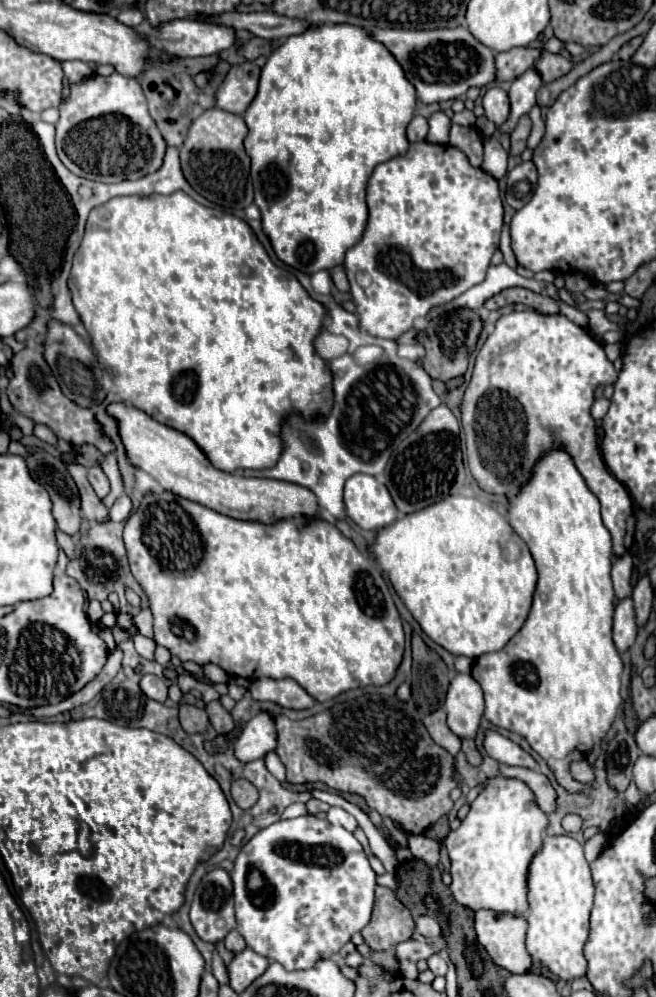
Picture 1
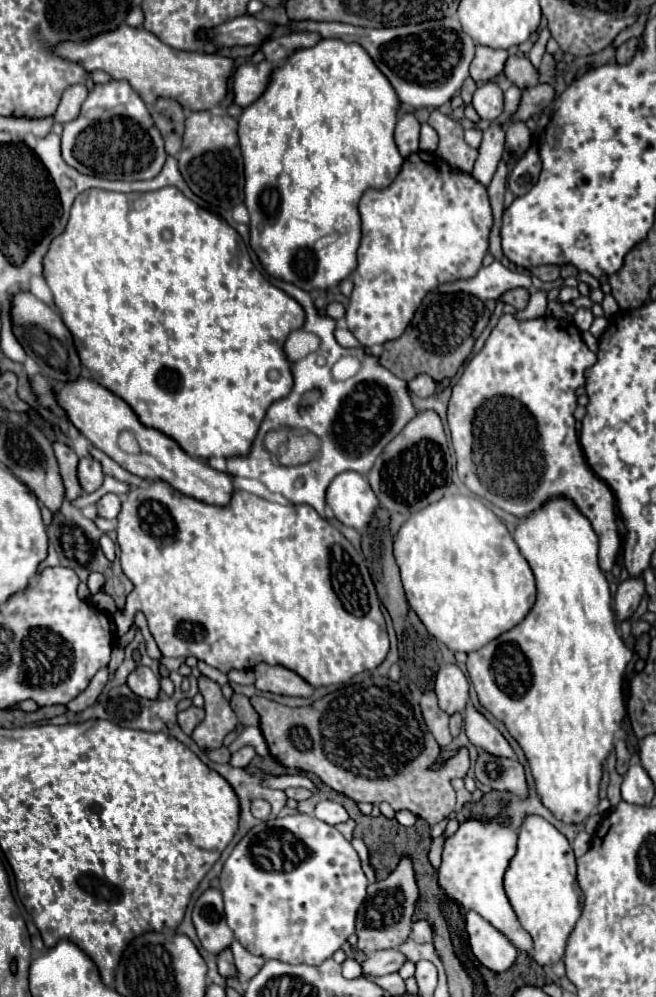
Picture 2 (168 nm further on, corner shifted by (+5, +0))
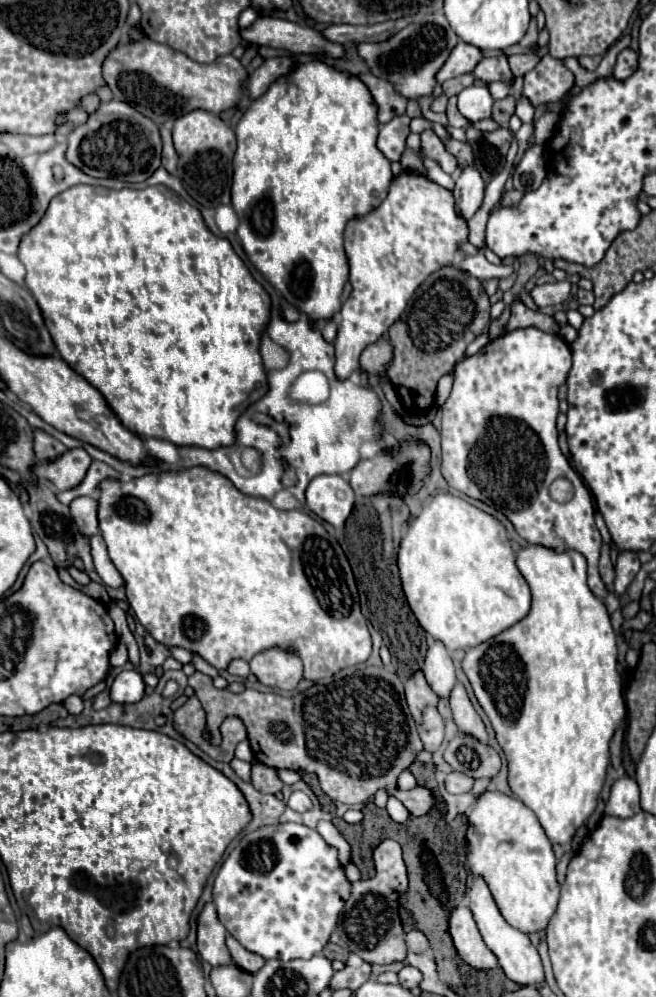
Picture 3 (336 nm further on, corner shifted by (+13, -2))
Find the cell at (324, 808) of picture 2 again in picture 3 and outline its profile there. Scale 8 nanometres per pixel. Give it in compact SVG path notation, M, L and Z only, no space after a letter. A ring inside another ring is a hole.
M295 791L295 793L291 795L291 799L289 799L287 805L289 805L293 811L299 811L299 813L313 809L313 801L311 801L303 791Z

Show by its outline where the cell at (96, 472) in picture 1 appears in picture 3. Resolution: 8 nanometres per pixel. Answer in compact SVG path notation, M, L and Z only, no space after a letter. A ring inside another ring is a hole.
M69 449L57 461L37 463L33 473L37 477L47 477L49 481L55 483L59 491L65 491L77 487L85 479L91 461L93 459L85 453L85 449Z

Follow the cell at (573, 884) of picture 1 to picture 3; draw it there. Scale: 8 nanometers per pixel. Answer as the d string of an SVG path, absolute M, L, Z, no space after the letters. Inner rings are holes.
M485 791L477 797L475 807L469 813L467 843L467 869L485 879L505 921L527 935L547 929L557 911L561 887L555 871L557 857L553 845L535 813L519 799Z

